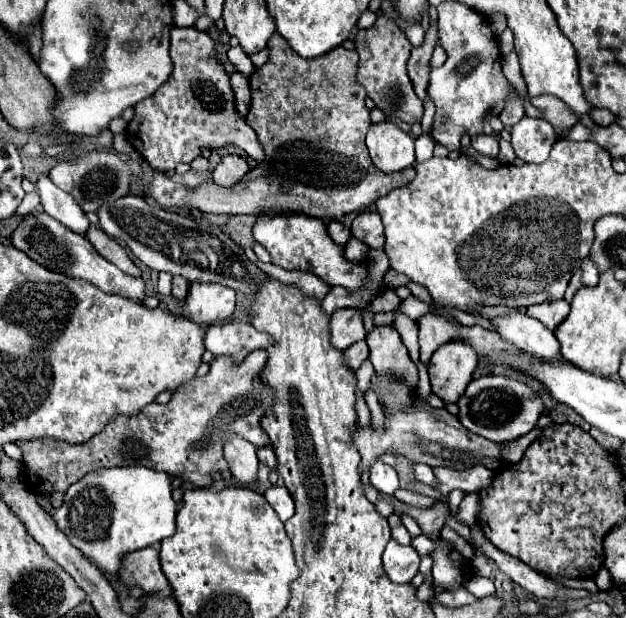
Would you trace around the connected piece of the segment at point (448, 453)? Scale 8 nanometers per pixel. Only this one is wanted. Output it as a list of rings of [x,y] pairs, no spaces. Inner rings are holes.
[[[418,396],[414,398],[414,404],[410,412],[384,412],[384,432],[376,432],[370,428],[360,428],[354,434],[354,446],[362,456],[360,472],[368,470],[382,454],[400,454],[406,456],[410,462],[422,462],[432,468],[436,466],[458,466],[458,470],[464,470],[474,464],[482,464],[484,456],[498,458],[502,444],[488,442],[486,438],[480,438],[478,434],[472,434],[468,428],[462,426],[458,416],[450,414],[446,408],[430,408],[424,404]],[[464,428],[464,434],[462,434]]]

